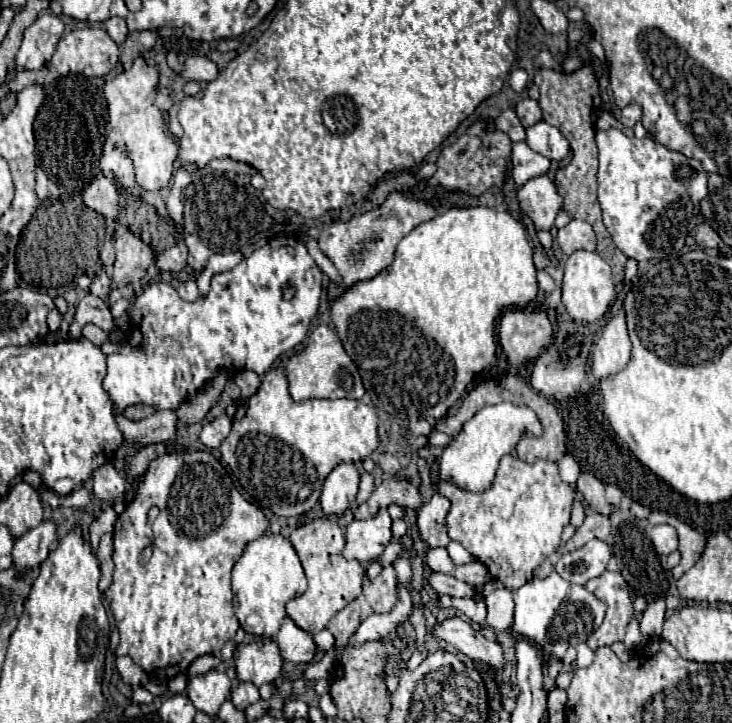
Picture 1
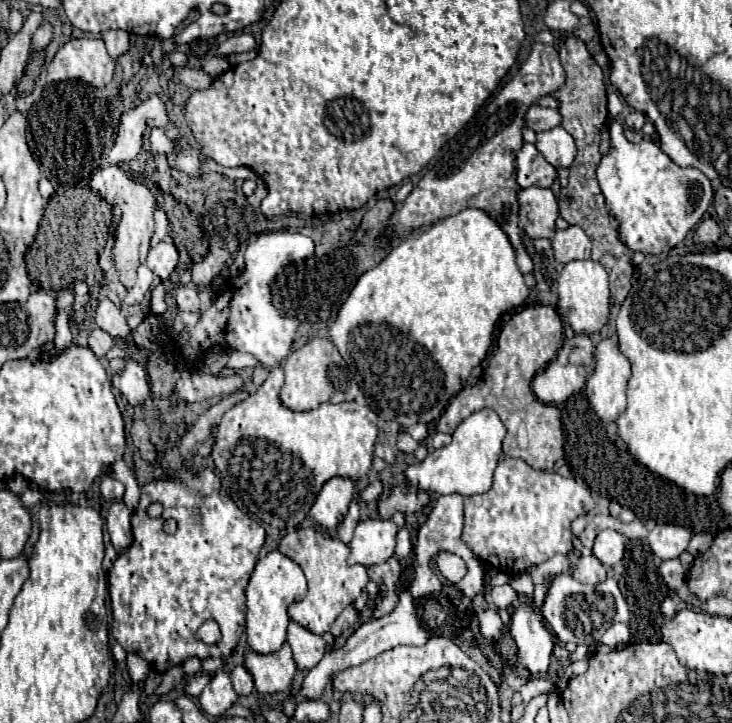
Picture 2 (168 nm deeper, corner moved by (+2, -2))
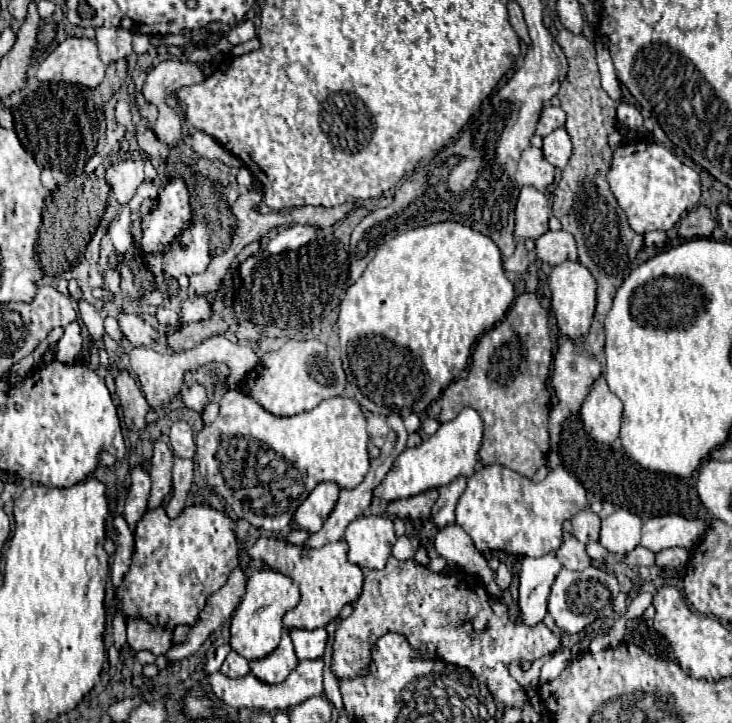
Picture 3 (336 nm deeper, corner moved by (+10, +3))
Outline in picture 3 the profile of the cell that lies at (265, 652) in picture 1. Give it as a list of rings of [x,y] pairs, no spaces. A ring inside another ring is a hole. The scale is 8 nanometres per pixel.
[[[288,630],[282,632],[282,642],[280,646],[268,654],[262,660],[254,660],[250,662],[250,672],[266,682],[266,684],[280,684],[288,678],[288,674],[298,666],[298,658],[294,654],[294,646],[292,646],[292,638],[288,634]]]

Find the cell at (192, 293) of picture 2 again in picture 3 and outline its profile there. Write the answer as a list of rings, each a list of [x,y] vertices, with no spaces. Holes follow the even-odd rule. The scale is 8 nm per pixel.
[[[190,296],[182,302],[182,316],[186,322],[200,322],[212,316],[212,304],[204,296]]]

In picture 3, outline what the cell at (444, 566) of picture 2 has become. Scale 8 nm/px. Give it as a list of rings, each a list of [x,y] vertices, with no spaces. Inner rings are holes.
[[[456,524],[444,526],[444,530],[438,530],[434,540],[436,552],[444,556],[450,564],[464,568],[466,572],[478,576],[488,586],[494,580],[494,572],[488,568],[484,556],[476,550],[472,538]]]

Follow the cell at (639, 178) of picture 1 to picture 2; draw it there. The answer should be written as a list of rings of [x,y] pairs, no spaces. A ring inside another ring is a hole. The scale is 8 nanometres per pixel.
[[[610,93],[607,96],[608,119],[610,119],[610,151],[608,155],[602,157],[596,177],[600,183],[600,191],[604,195],[608,213],[618,219],[618,233],[620,241],[632,249],[634,253],[644,253],[644,255],[660,255],[664,249],[676,247],[688,231],[702,219],[706,213],[708,205],[712,203],[712,187],[710,181],[704,173],[700,173],[694,167],[678,167],[668,155],[660,151],[660,147],[652,141],[640,141],[640,143],[630,143],[624,137],[622,125],[616,121],[616,115],[622,111],[622,99],[618,93]]]

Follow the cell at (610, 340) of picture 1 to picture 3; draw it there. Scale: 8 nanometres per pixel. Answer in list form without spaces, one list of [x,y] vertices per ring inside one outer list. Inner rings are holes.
[[[600,376],[594,382],[580,416],[584,422],[584,430],[596,442],[610,446],[618,438],[622,420],[622,402],[616,394],[610,392],[604,376]]]

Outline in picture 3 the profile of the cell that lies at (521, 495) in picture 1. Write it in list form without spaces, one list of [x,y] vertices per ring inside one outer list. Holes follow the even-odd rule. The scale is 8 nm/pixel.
[[[494,464],[490,468],[488,466],[480,468],[478,472],[474,472],[474,476],[468,478],[468,486],[456,506],[456,524],[460,524],[466,530],[466,534],[472,538],[472,542],[480,552],[504,550],[508,554],[520,554],[520,556],[544,556],[560,548],[564,520],[574,518],[578,512],[586,508],[588,500],[584,486],[574,476],[570,476],[562,466],[550,470],[540,484],[534,484],[532,480],[512,472],[510,468]]]

